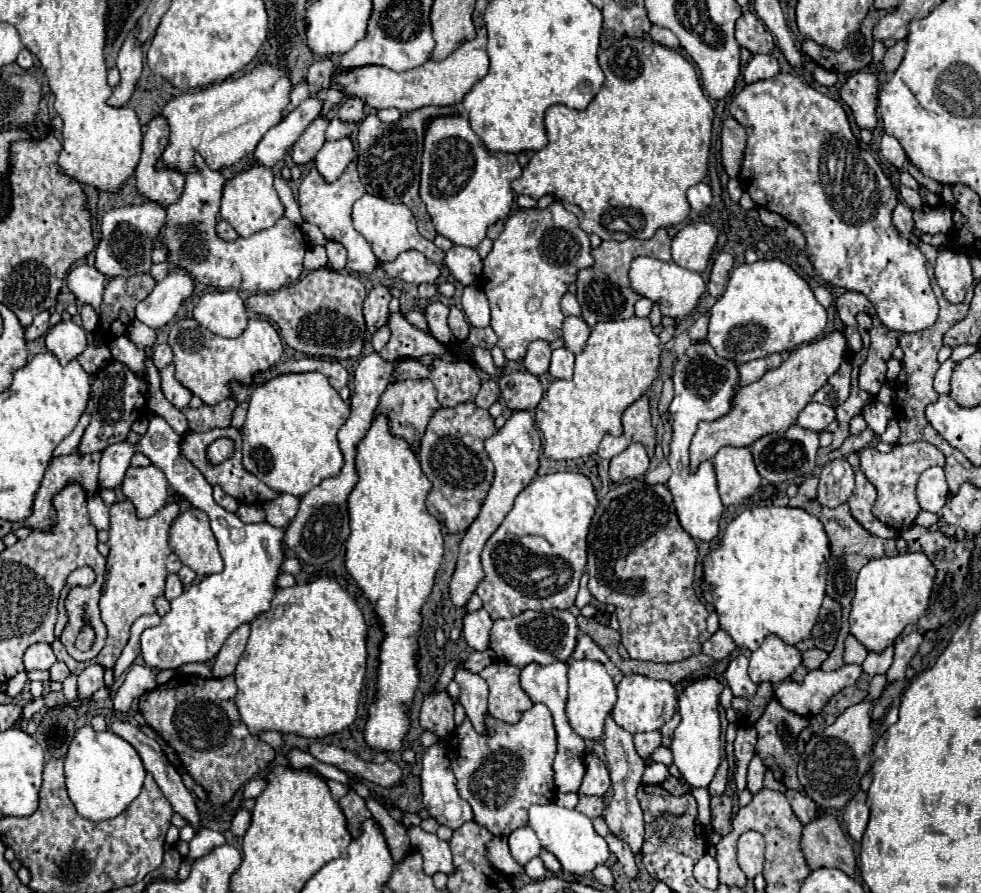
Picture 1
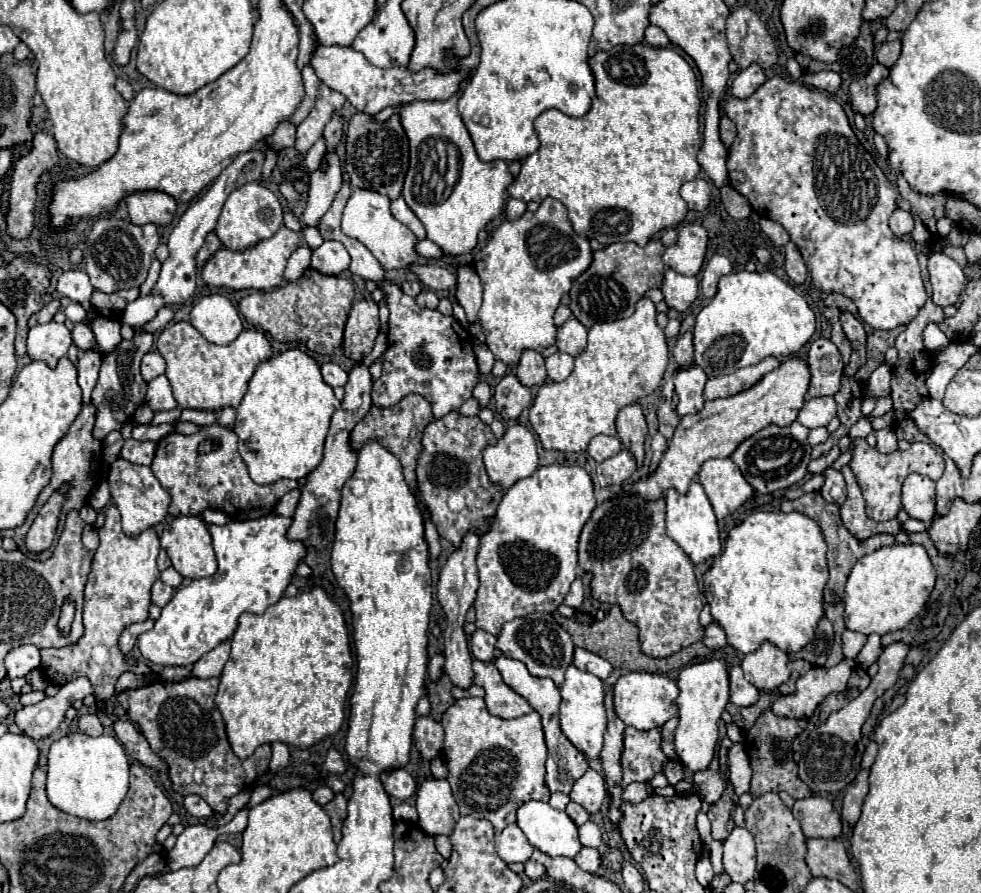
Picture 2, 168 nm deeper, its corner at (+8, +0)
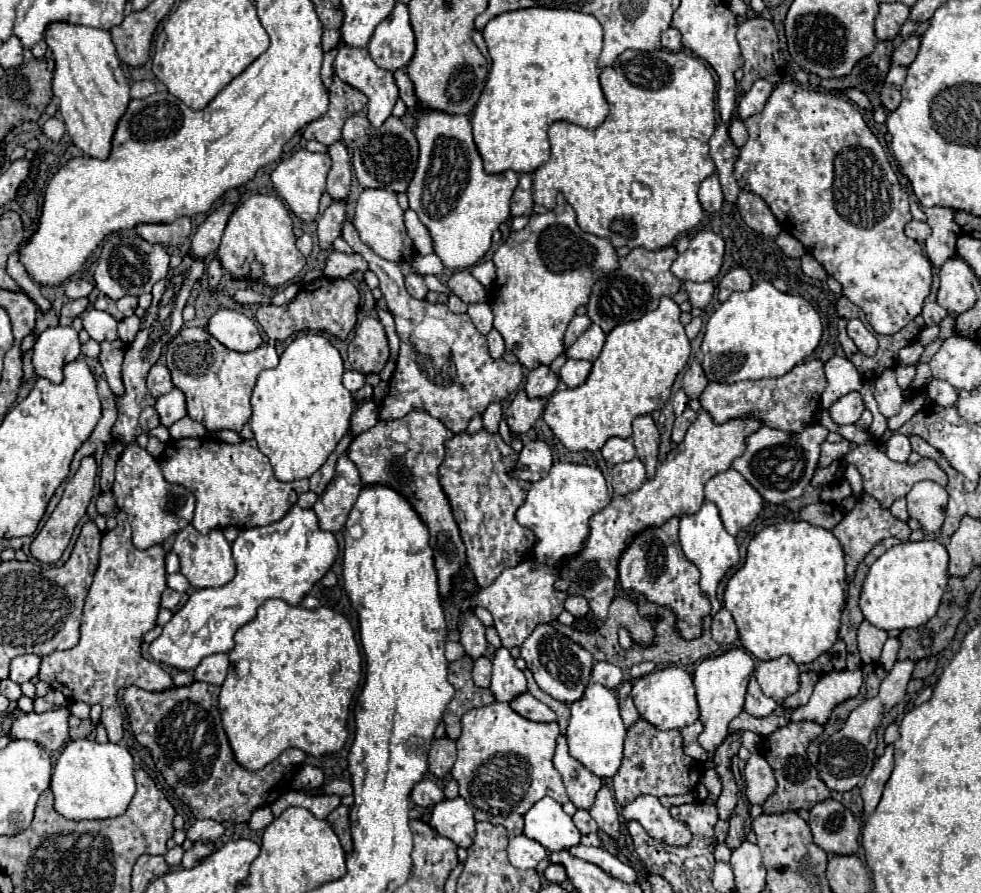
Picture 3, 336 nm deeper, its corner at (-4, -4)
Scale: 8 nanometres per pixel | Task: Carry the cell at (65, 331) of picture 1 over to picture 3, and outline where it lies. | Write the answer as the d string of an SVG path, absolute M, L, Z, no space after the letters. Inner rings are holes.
M72 326L44 330L32 348L32 366L36 376L54 384L62 382L62 368L80 356L78 332Z

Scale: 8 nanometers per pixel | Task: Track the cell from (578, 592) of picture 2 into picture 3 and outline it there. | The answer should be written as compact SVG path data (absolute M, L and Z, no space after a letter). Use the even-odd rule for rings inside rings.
M568 596L564 602L564 610L570 612L574 618L582 618L588 614L588 602L584 602L584 598L572 598Z

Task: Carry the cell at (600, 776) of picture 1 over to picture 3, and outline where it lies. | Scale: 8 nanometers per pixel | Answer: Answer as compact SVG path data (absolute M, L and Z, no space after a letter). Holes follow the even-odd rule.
M602 786L600 792L596 794L596 802L590 808L590 816L596 820L602 832L606 832L612 838L620 836L620 820L618 820L616 802L614 802L612 792L606 786Z

